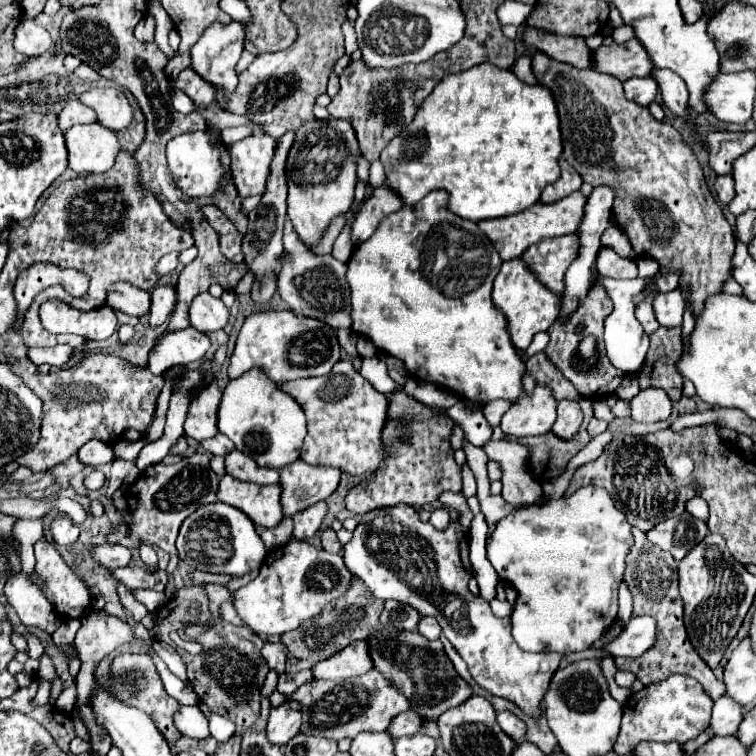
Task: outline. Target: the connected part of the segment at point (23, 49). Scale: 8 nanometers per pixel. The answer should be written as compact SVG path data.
M22 19L15 29L14 47L19 53L37 57L45 53L52 44L50 34L33 20Z

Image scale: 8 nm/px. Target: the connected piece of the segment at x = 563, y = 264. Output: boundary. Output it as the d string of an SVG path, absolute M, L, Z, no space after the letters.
M577 233L561 235L557 239L543 239L523 253L525 263L537 273L539 281L555 293L565 291L565 271L577 259Z

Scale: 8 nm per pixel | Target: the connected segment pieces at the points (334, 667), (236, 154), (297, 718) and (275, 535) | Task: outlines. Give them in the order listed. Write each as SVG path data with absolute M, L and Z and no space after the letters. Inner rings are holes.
M367 641L349 643L349 647L341 649L331 659L325 659L313 667L317 679L347 679L359 677L373 669L373 661L369 659Z
M265 133L249 135L229 147L231 171L233 171L237 193L241 197L265 193L269 163L273 161L275 149L277 149L277 139Z
M285 701L283 705L271 709L267 737L271 743L285 745L299 733L299 727L301 727L301 711L293 711L291 701Z
M285 517L277 527L261 529L259 537L263 539L267 551L273 551L289 541L291 531L293 531L293 521L291 521L291 517Z

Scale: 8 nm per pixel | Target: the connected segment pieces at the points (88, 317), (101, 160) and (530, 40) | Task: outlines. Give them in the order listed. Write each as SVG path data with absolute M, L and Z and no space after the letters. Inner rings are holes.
M51 299L41 305L39 317L49 333L75 333L95 341L111 337L117 329L117 317L109 305L93 311L79 311L67 307L67 303L61 303L59 299Z
M101 123L75 125L65 131L69 169L75 173L103 173L113 167L121 151L117 133Z
M527 27L525 45L531 45L533 49L537 49L549 57L575 65L579 69L593 69L593 51L587 47L583 37L547 35L543 31Z

